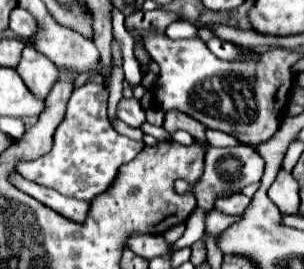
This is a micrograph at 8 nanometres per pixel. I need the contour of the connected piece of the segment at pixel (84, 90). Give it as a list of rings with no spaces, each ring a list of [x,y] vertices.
[[[86,83],[74,89],[68,101],[68,111],[54,133],[52,149],[34,161],[20,159],[16,163],[16,171],[28,181],[56,189],[58,193],[72,199],[92,201],[98,193],[104,193],[114,181],[118,167],[134,159],[144,147],[144,143],[132,141],[114,131],[106,117],[106,101],[108,91],[104,85]]]

